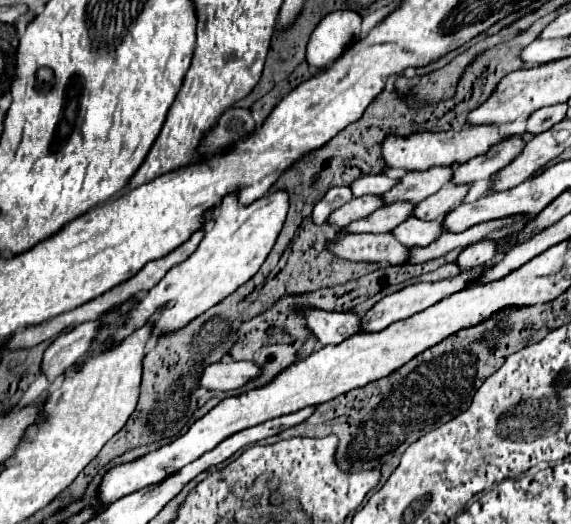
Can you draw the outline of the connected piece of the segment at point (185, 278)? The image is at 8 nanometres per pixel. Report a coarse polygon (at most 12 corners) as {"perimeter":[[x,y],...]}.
{"perimeter":[[284,189],[240,205],[140,299],[122,341],[172,301],[156,331],[184,327],[260,269],[286,221]]}

